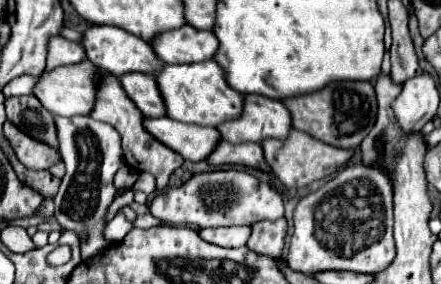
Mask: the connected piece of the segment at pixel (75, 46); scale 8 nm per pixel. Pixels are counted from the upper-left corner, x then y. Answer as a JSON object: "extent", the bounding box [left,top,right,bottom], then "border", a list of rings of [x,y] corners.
{"extent":[46,35,84,69],"border":[[[62,35],[50,37],[46,69],[54,69],[58,65],[72,65],[72,63],[78,63],[82,59],[84,59],[84,49],[80,43],[68,41]]]}

